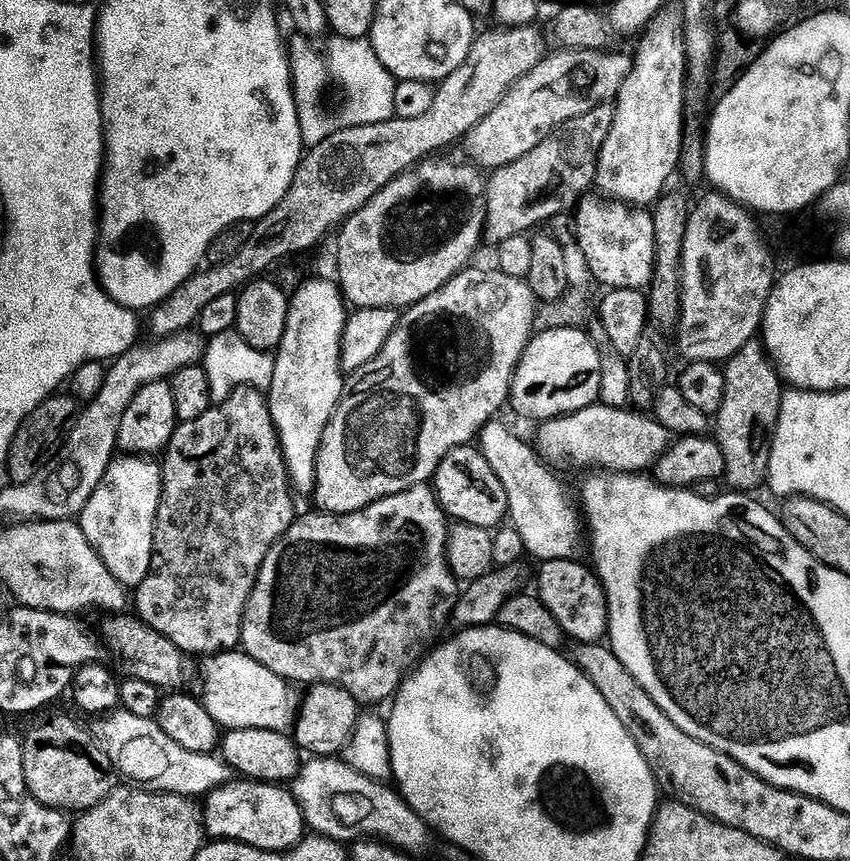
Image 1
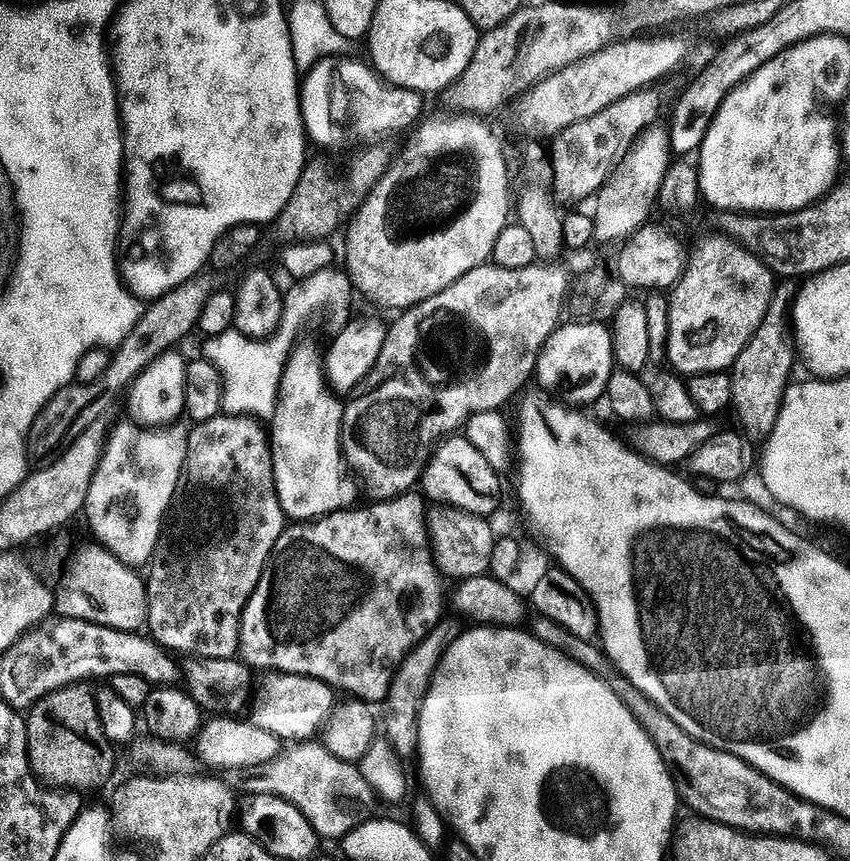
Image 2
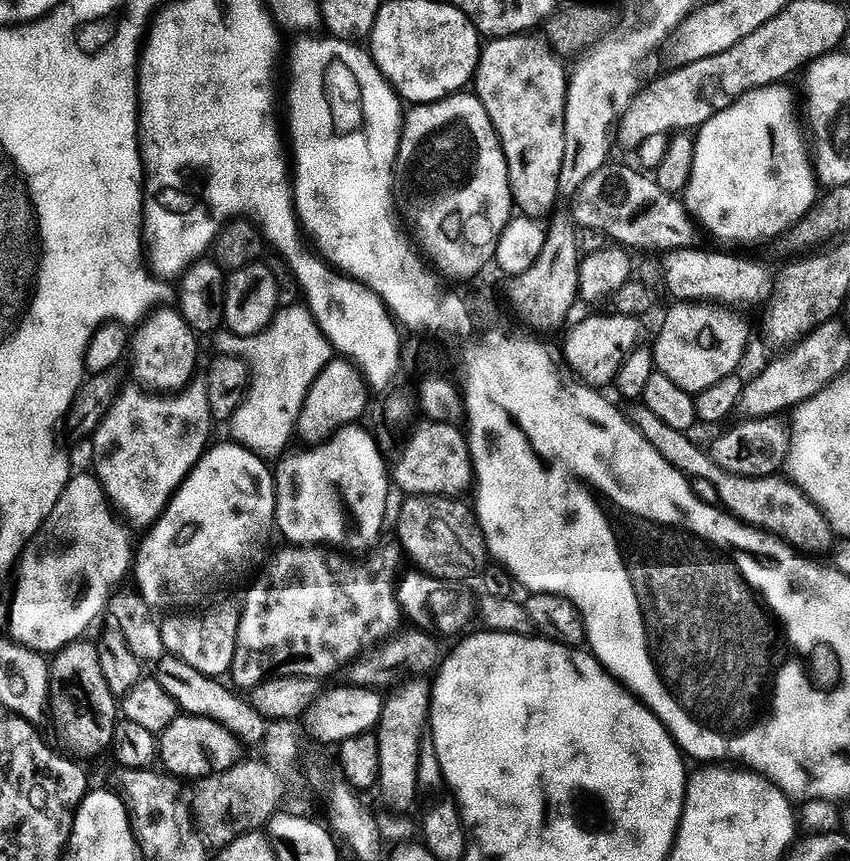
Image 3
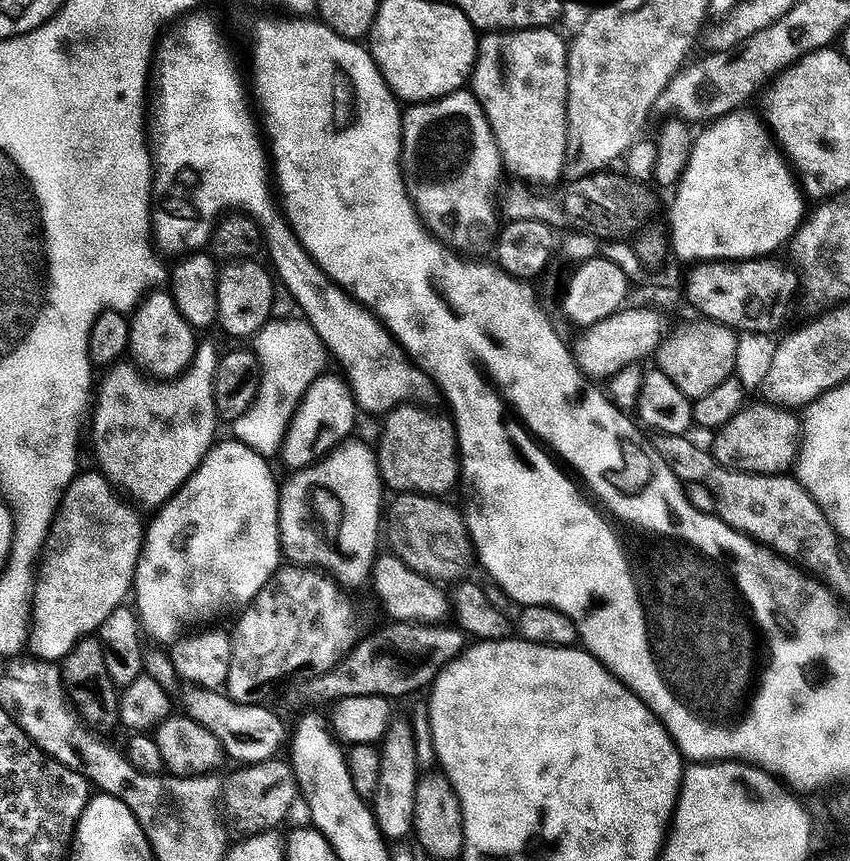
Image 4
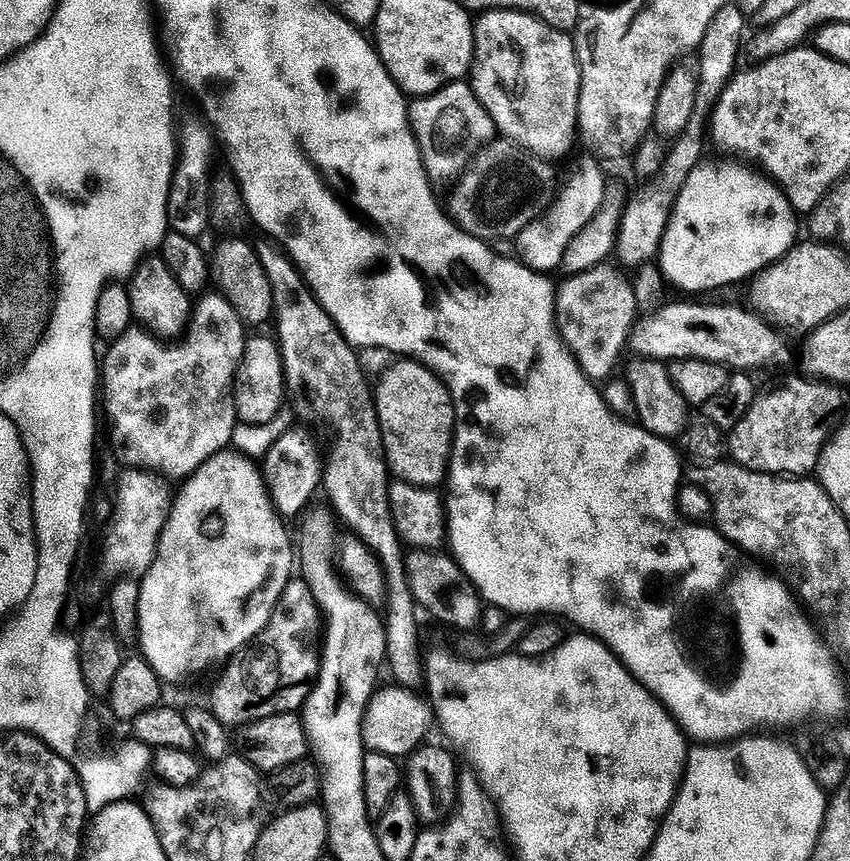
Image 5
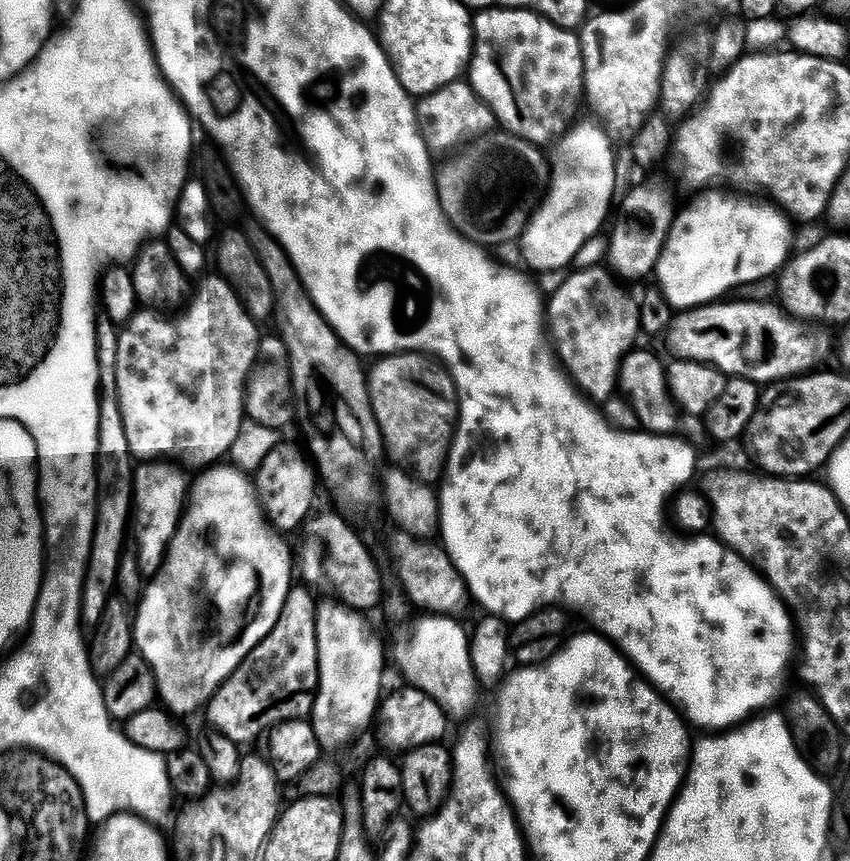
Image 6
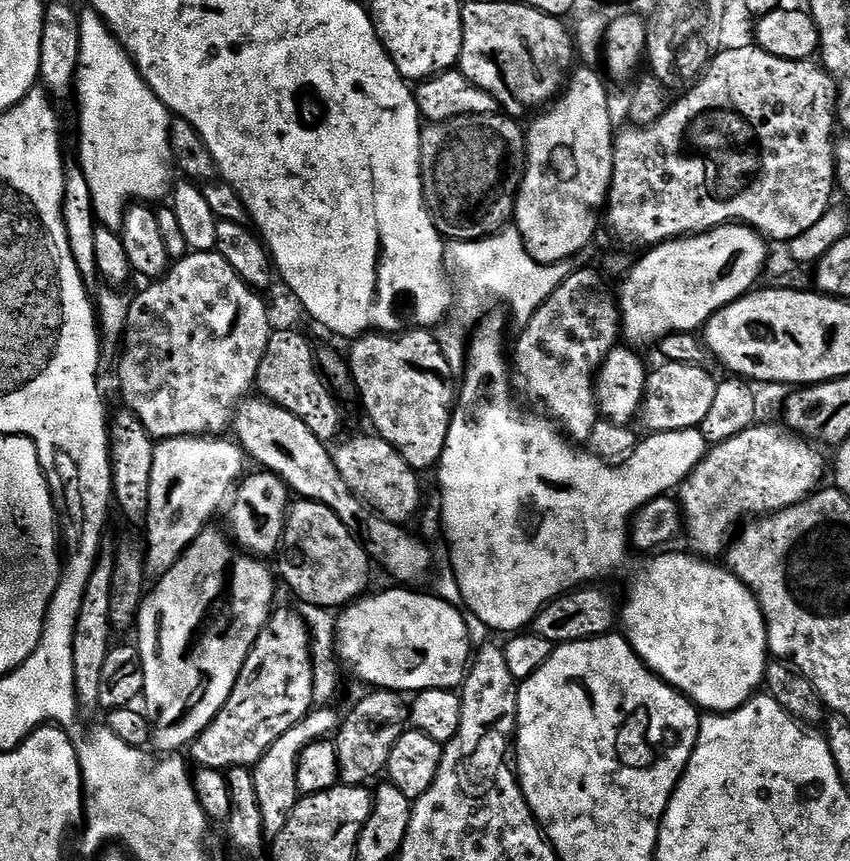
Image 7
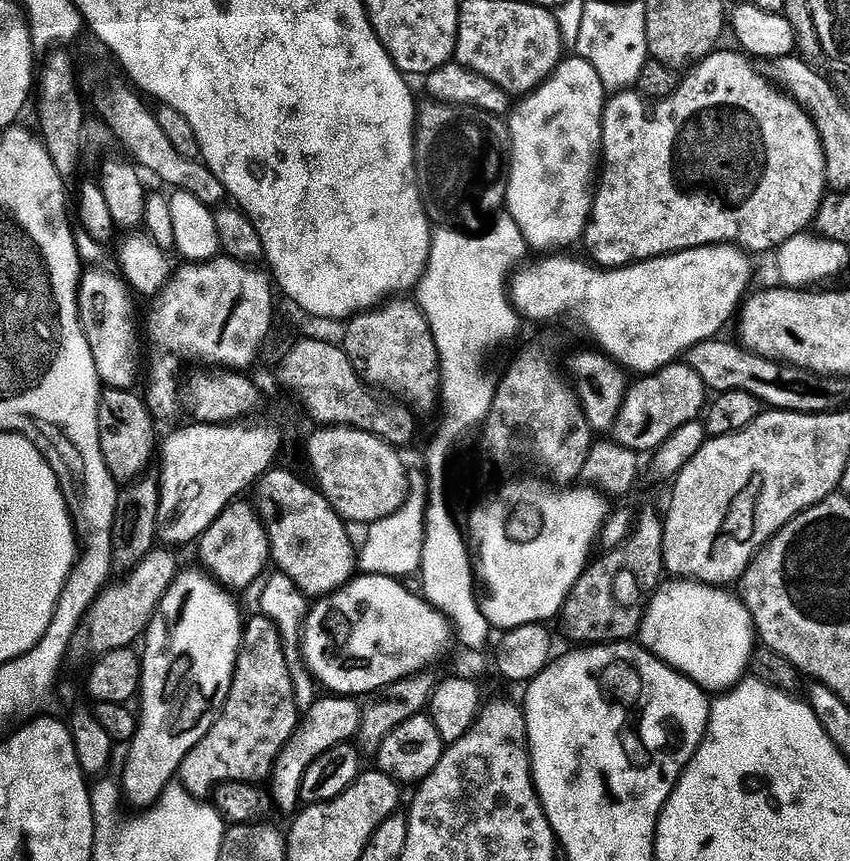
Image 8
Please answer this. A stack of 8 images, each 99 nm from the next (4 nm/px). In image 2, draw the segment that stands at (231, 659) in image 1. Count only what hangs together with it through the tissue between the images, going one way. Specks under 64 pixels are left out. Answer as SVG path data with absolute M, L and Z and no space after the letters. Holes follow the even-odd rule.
M268 674L263 678L264 685L261 686L260 697L256 700L254 722L262 730L277 736L282 742L311 741L337 711L337 693L329 684L312 680L308 676Z

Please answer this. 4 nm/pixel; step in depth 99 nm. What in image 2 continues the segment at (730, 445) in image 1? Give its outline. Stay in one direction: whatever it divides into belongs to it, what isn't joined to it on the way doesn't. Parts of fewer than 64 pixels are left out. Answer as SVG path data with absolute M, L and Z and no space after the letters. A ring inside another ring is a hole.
M788 278L781 279L777 283L774 294L771 296L771 302L770 302L770 306L767 308L766 318L762 320L762 325L759 326L758 330L755 331L754 338L750 340L745 350L743 350L742 354L738 356L738 358L735 360L733 364L733 366L751 366L753 370L752 371L742 370L742 372L746 372L746 373L740 376L740 368L732 368L732 381L734 382L734 402L738 404L740 403L746 404L747 410L750 412L751 416L758 422L758 428L760 431L764 432L763 434L771 433L772 425L775 424L777 420L777 416L780 413L781 406L784 403L784 395L787 392L787 389L790 384L790 379L788 380L788 378L790 376L790 370L794 366L794 354L796 355L796 348L795 348L795 345L793 344L793 341L791 340L791 337L789 336L790 330L789 330L789 327L787 330L786 324L788 323L789 325L790 311L793 305L793 302L795 301L795 297L796 297L796 286L788 286Z

